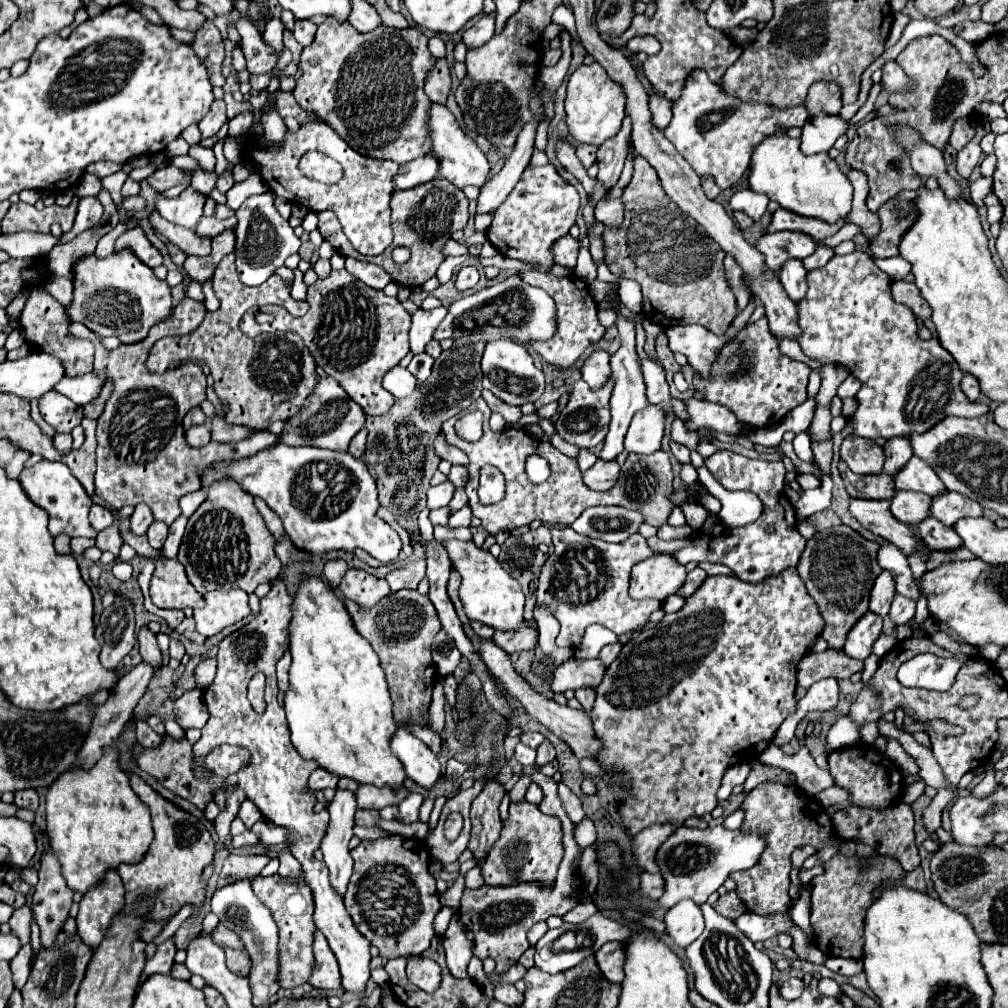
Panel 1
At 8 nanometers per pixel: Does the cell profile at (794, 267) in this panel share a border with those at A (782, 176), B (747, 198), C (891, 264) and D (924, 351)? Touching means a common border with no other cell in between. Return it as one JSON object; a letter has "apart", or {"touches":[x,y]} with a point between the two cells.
{"A":"apart","B":"apart","C":"apart","D":{"touches":[807,288]}}

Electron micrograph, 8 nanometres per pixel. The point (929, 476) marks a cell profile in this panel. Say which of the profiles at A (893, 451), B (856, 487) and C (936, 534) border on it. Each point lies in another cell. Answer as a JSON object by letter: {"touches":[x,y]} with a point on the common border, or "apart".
{"A":{"touches":[903,466]},"B":{"touches":[894,483]},"C":"apart"}

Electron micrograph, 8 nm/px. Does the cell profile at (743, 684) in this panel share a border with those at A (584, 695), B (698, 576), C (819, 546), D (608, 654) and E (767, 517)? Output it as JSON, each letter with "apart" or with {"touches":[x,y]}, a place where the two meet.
{"A":{"touches":[593,702]},"B":{"touches":[699,587]},"C":{"touches":[812,598]},"D":{"touches":[616,657]},"E":{"touches":[762,579]}}

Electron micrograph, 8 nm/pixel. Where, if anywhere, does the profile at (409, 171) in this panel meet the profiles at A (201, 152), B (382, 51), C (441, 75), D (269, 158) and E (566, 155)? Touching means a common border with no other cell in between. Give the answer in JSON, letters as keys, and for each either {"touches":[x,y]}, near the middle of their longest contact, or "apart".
{"A":"apart","B":{"touches":[414,159]},"C":"apart","D":{"touches":[395,176]},"E":"apart"}

